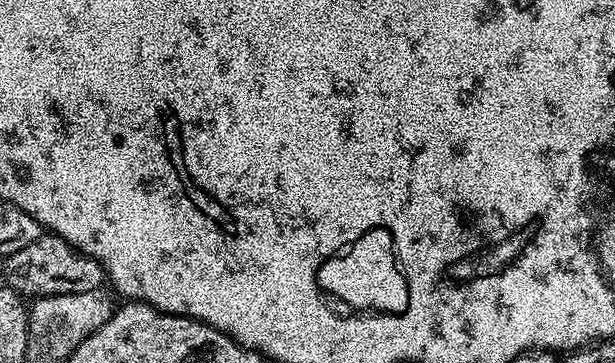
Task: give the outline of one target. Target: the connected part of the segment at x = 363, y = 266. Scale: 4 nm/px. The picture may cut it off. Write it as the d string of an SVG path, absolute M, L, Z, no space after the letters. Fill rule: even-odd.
M384 228L368 230L351 247L325 261L317 279L327 296L340 299L354 311L400 314L409 305L408 283L396 262L392 234Z

